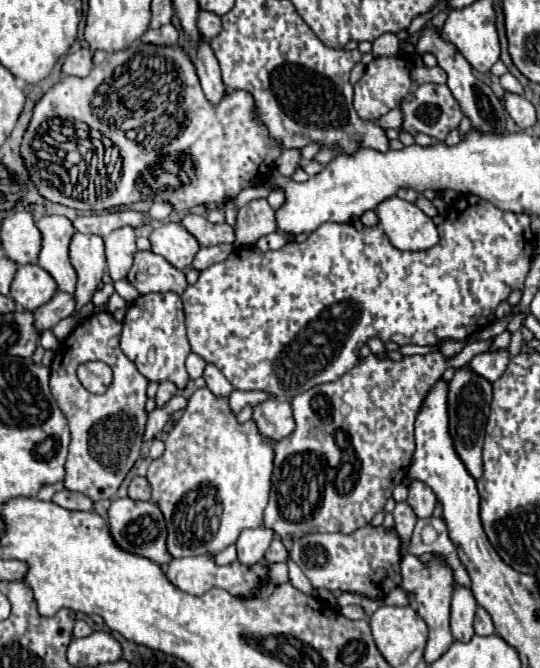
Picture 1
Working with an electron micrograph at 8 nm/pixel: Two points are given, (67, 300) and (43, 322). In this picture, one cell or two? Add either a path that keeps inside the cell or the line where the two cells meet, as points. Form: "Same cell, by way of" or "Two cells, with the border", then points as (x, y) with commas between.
Same cell, by way of (50, 306)

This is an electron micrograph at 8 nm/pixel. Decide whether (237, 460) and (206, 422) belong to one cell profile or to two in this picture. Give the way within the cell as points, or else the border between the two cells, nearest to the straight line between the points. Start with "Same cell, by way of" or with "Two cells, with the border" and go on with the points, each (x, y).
Same cell, by way of (237, 451)

